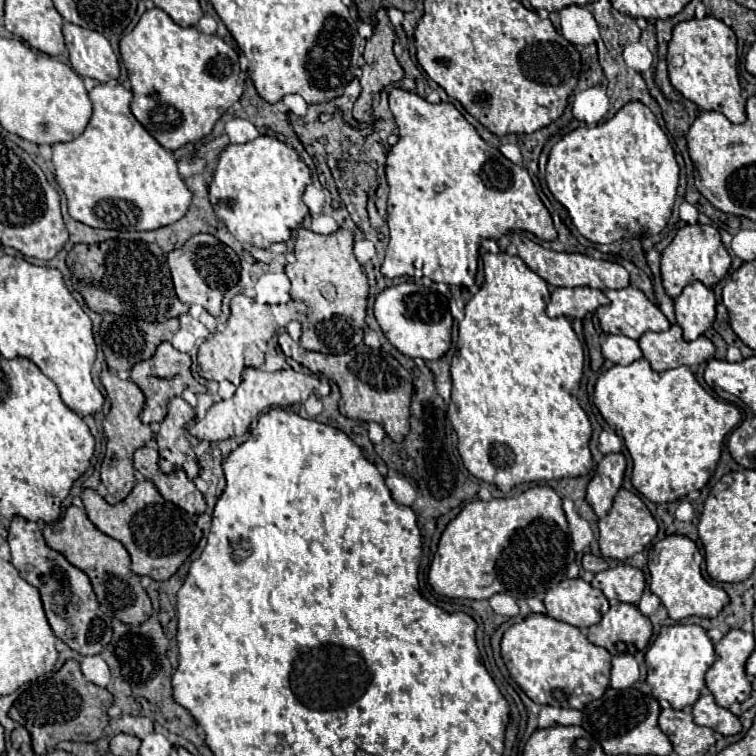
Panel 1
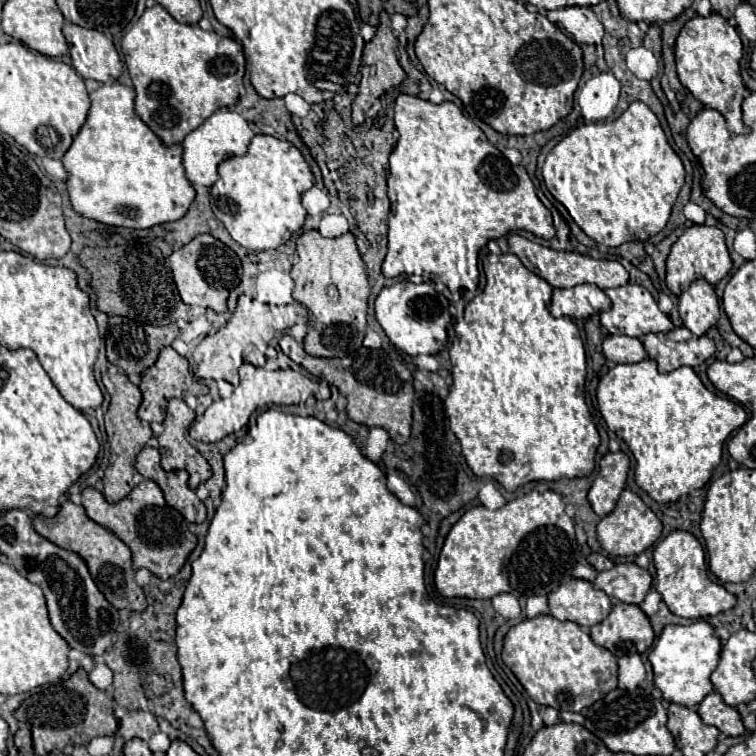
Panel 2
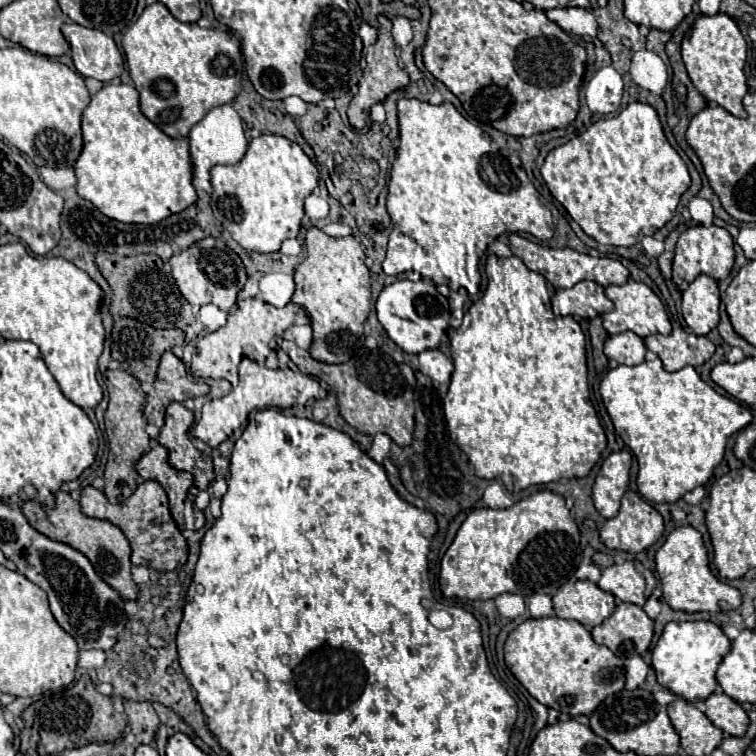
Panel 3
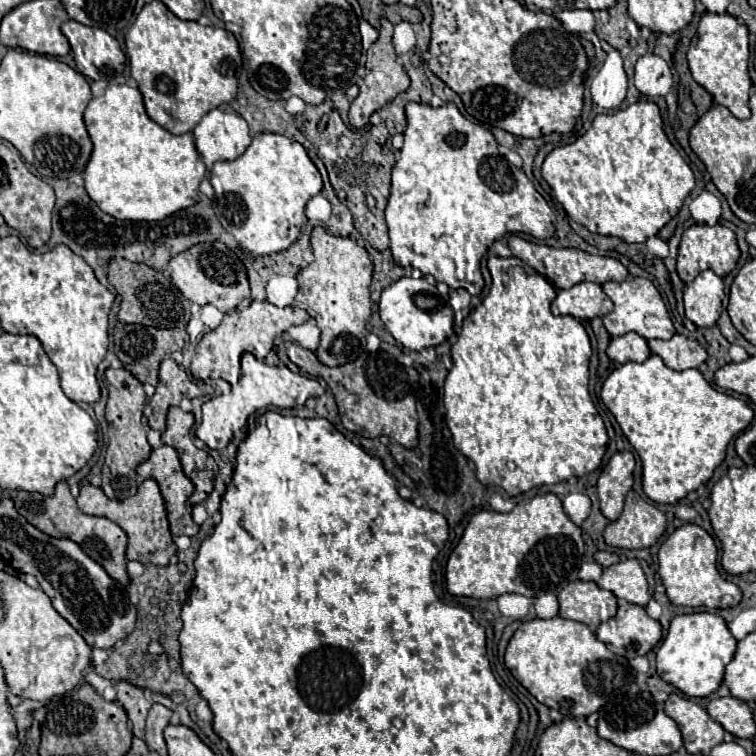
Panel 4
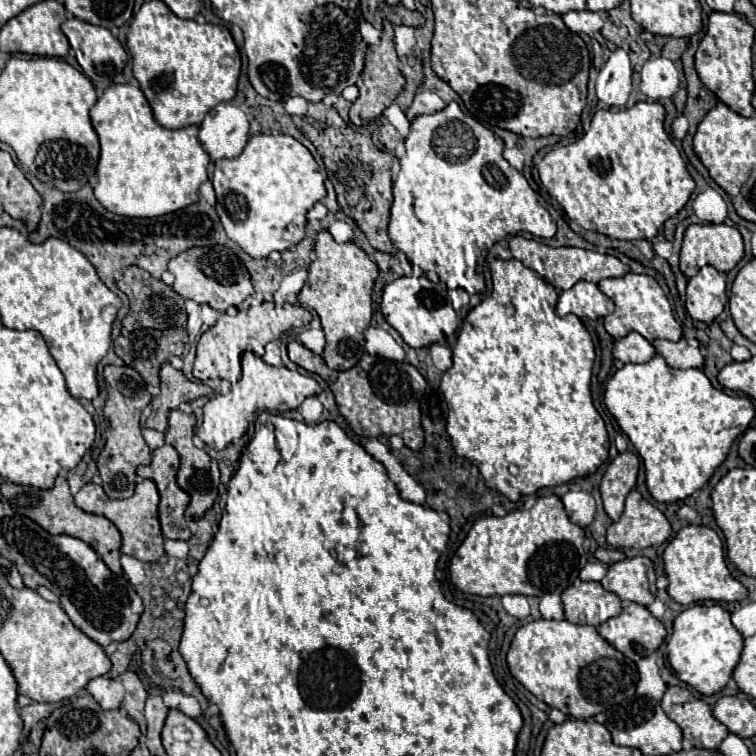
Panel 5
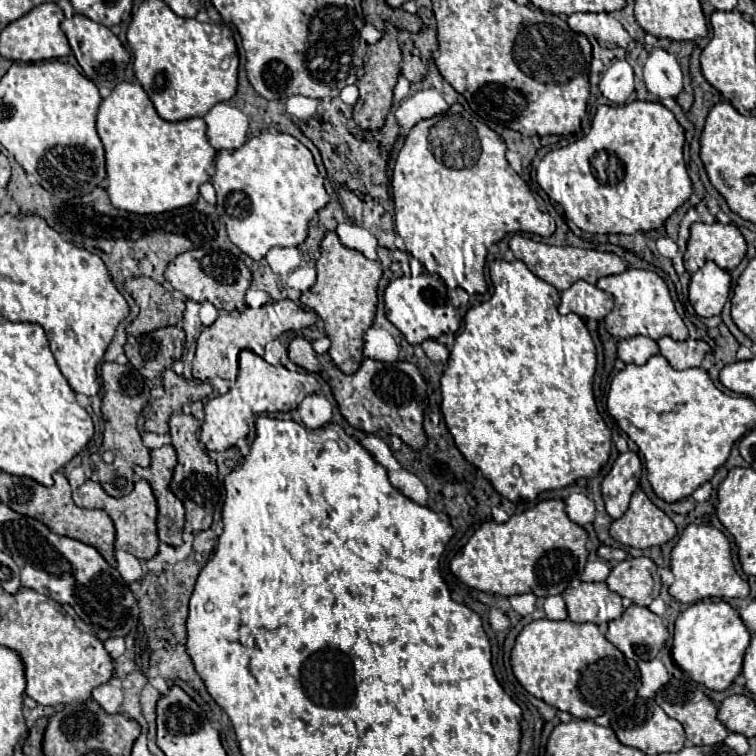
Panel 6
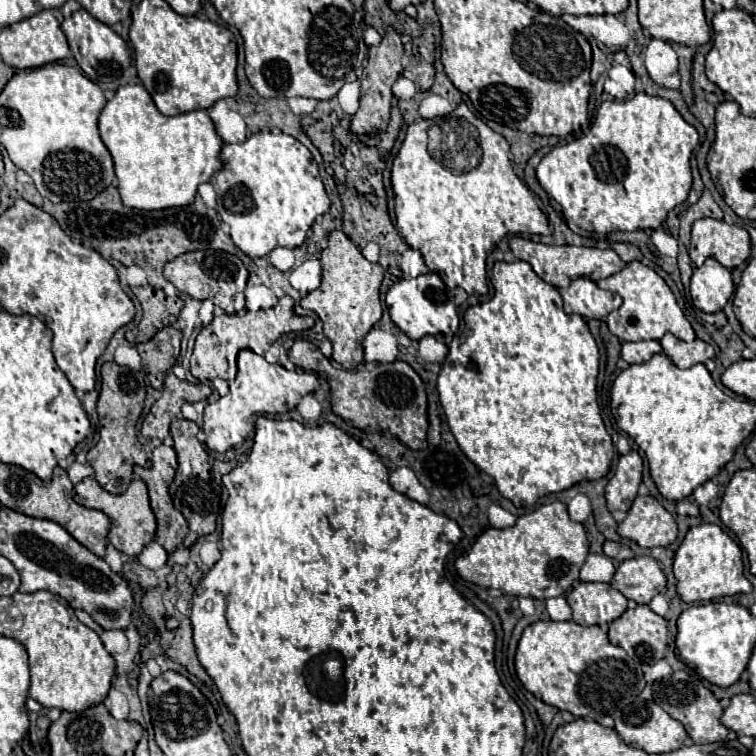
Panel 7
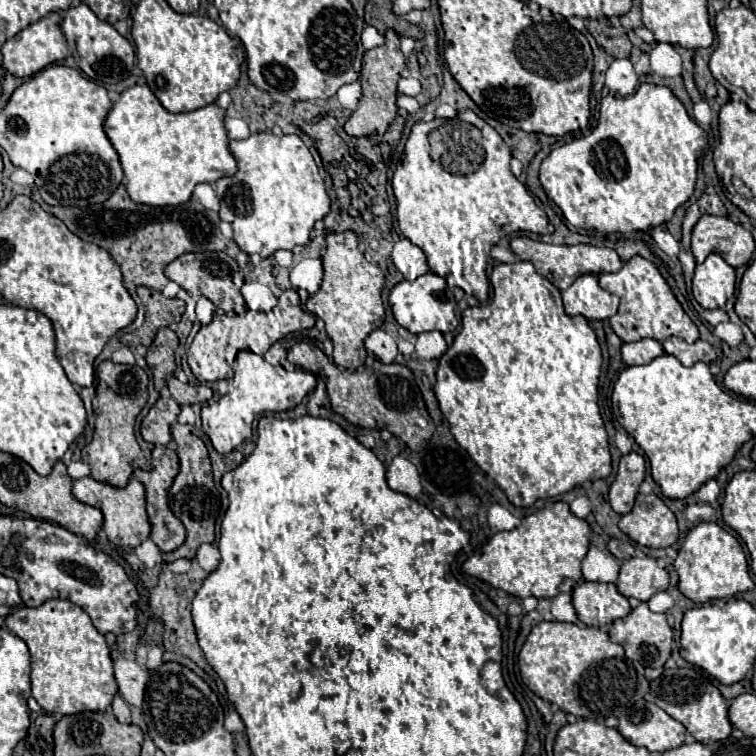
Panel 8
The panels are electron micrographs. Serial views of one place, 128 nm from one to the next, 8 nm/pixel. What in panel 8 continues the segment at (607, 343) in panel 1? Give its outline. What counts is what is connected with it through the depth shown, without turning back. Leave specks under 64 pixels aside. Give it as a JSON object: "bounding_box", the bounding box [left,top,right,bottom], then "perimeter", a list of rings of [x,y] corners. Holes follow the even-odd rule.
{"bounding_box":[622,338,664,366],"perimeter":[[[644,338],[640,342],[632,342],[632,344],[622,346],[622,360],[628,366],[650,364],[654,358],[658,358],[662,354],[664,354],[662,344],[658,340],[650,340],[650,338]]]}

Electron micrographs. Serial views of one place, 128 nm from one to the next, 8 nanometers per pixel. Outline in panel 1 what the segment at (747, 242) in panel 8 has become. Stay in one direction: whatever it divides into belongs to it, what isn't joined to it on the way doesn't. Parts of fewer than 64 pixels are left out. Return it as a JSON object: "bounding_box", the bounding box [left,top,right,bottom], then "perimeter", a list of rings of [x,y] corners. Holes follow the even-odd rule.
{"bounding_box":[662,224,730,298],"perimeter":[[[704,224],[684,226],[676,232],[674,240],[662,252],[662,284],[670,298],[680,296],[684,286],[694,280],[704,282],[704,286],[708,288],[716,286],[726,276],[728,268],[730,268],[730,254],[726,252],[720,234],[714,226],[704,226]]]}

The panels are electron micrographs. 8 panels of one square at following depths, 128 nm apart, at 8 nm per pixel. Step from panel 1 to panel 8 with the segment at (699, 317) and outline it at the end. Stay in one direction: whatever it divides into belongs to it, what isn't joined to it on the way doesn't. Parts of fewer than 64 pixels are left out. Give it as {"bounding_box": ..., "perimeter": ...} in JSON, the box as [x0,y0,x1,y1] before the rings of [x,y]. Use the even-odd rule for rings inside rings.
{"bounding_box":[692,254,736,308],"perimeter":[[[710,254],[702,264],[696,264],[692,294],[702,308],[724,308],[726,300],[736,292],[736,274],[720,254]]]}

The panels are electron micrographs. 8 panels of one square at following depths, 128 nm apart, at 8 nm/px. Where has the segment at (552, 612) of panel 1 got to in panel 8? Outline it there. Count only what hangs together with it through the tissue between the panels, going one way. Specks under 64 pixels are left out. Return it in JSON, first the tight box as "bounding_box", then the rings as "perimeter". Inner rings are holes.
{"bounding_box":[572,580,632,628],"perimeter":[[[586,580],[578,582],[576,594],[572,594],[572,602],[576,602],[578,620],[594,628],[602,628],[618,618],[624,618],[632,610],[628,598],[618,592],[616,584]]]}

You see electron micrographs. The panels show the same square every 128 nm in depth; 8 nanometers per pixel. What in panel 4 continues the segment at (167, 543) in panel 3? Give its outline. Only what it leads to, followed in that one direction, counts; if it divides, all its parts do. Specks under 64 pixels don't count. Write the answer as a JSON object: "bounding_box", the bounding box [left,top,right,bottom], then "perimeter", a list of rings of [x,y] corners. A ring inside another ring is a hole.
{"bounding_box":[76,480,176,566],"perimeter":[[[144,480],[138,486],[138,492],[128,500],[110,500],[102,492],[102,488],[86,484],[80,488],[80,496],[76,500],[78,500],[78,508],[84,514],[110,518],[126,532],[126,536],[128,536],[126,558],[128,560],[138,560],[142,564],[154,564],[154,566],[166,566],[170,562],[170,558],[176,554],[176,546],[174,546],[172,534],[168,530],[164,498],[162,498],[160,488],[154,480]]]}

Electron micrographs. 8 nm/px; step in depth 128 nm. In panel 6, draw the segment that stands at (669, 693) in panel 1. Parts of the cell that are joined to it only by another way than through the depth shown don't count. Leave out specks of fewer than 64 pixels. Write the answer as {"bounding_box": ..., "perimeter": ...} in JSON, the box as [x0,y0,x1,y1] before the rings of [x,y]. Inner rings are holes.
{"bounding_box":[672,602,752,690],"perimeter":[[[698,602],[676,620],[672,658],[696,682],[710,690],[726,690],[742,672],[742,658],[752,632],[728,602]]]}

